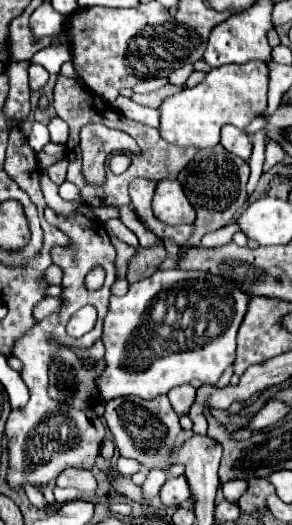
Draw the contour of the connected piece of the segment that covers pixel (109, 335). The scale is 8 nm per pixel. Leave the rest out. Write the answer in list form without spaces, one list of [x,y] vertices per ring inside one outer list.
[[[181,269],[155,271],[151,277],[133,283],[127,295],[111,297],[101,337],[105,345],[105,371],[95,381],[99,397],[103,401],[111,401],[117,397],[141,397],[145,401],[151,401],[157,395],[165,395],[175,385],[189,383],[191,379],[215,385],[223,371],[235,361],[235,337],[247,313],[249,299],[249,293],[245,293],[243,289],[235,289],[235,285],[219,275]]]

